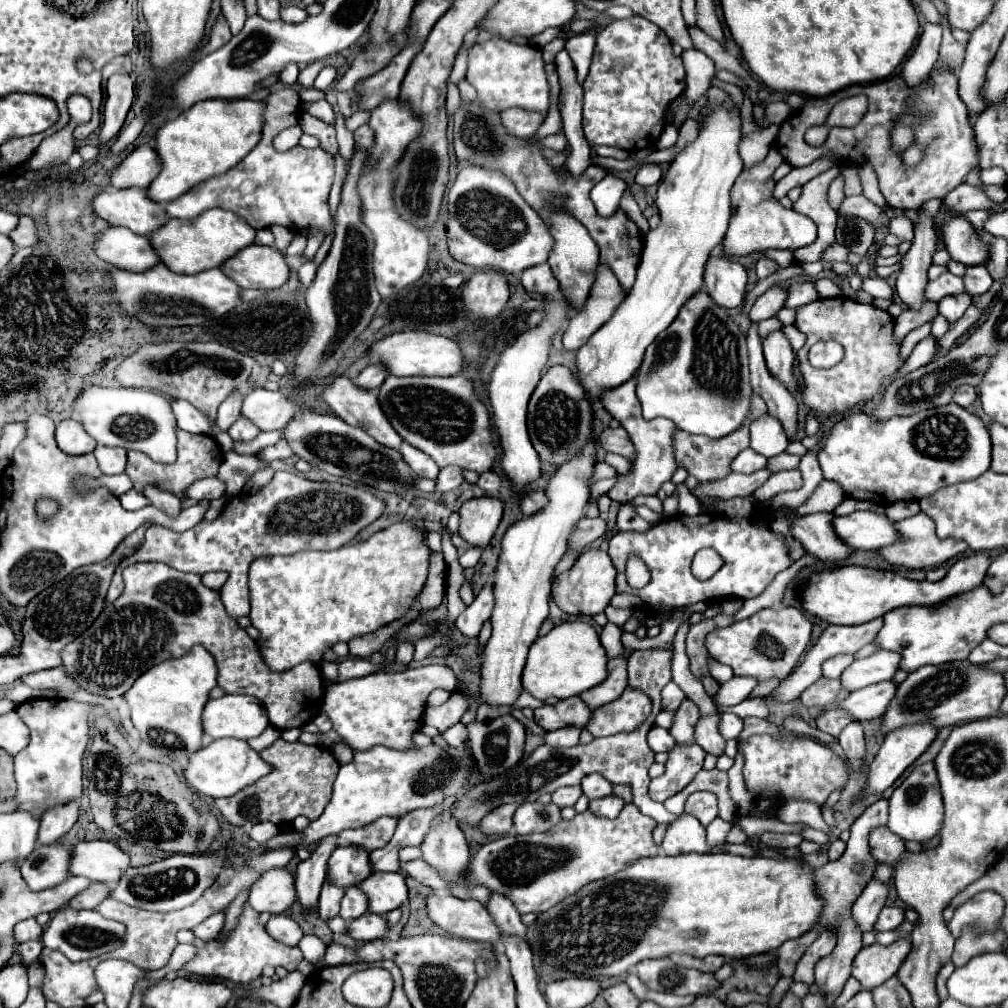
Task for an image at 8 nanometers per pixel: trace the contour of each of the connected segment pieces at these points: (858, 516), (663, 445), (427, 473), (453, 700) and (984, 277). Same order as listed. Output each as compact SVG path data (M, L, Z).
M853 512L849 516L833 518L835 534L847 542L847 546L855 546L855 550L877 550L891 542L899 540L893 522L887 516L875 512Z
M635 378L627 380L617 390L609 390L607 394L603 394L603 406L613 418L617 418L621 422L621 426L627 430L627 434L631 436L631 440L633 440L633 444L637 448L637 456L633 460L631 472L625 474L625 476L617 476L617 482L607 492L607 496L613 502L627 504L637 496L657 494L661 484L667 482L673 476L673 472L677 470L675 458L673 458L673 448L671 448L671 436L675 432L675 424L667 422L667 418L655 418L655 420L647 422L641 416L641 404L639 404L639 400L635 396Z
M403 442L399 450L401 450L405 462L409 464L409 468L411 468L417 476L421 476L421 478L433 478L433 480L437 478L439 466L435 466L435 462L433 462L427 454L423 454L421 450L415 450L415 446L411 446L411 444L407 444L407 442Z
M457 692L443 706L437 706L437 708L427 706L425 714L423 714L423 722L429 726L435 726L443 734L449 726L453 726L461 720L467 706L469 706L469 702L461 696L461 692Z
M969 266L963 282L965 282L967 294L981 296L989 290L989 272L985 266Z

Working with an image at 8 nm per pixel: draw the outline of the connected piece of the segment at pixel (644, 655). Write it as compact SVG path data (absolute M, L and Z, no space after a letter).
M635 650L627 662L629 684L641 688L653 700L653 714L661 710L661 690L671 680L671 652Z

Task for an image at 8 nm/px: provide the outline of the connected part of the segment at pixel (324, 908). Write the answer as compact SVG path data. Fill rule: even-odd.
M325 878L323 888L321 888L321 896L319 896L319 904L317 904L321 920L329 920L339 914L339 902L341 902L343 894L345 894L343 888L335 886L329 878Z

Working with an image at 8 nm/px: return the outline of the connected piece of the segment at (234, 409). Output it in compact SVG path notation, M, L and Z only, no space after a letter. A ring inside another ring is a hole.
M237 390L219 406L217 410L217 426L221 428L221 432L227 432L229 426L239 418L239 410L241 410L241 402L243 402L243 396L237 394Z

